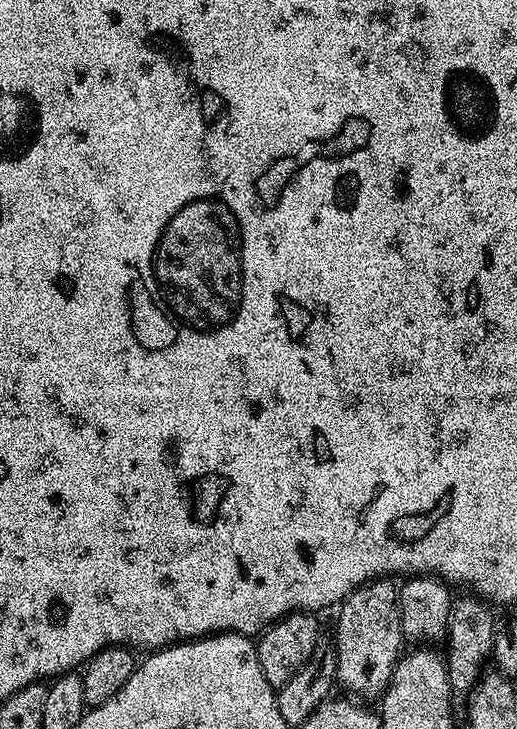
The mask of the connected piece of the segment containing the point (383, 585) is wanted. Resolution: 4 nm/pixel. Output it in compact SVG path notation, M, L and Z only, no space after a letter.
M388 578L369 580L367 584L355 588L339 605L338 611L340 611L340 617L336 620L336 640L334 639L336 679L353 692L349 692L353 697L364 702L372 702L368 701L372 699L375 701L388 691L388 683L394 674L394 666L400 659L402 649L406 644L404 632L400 629L400 597L397 585Z

